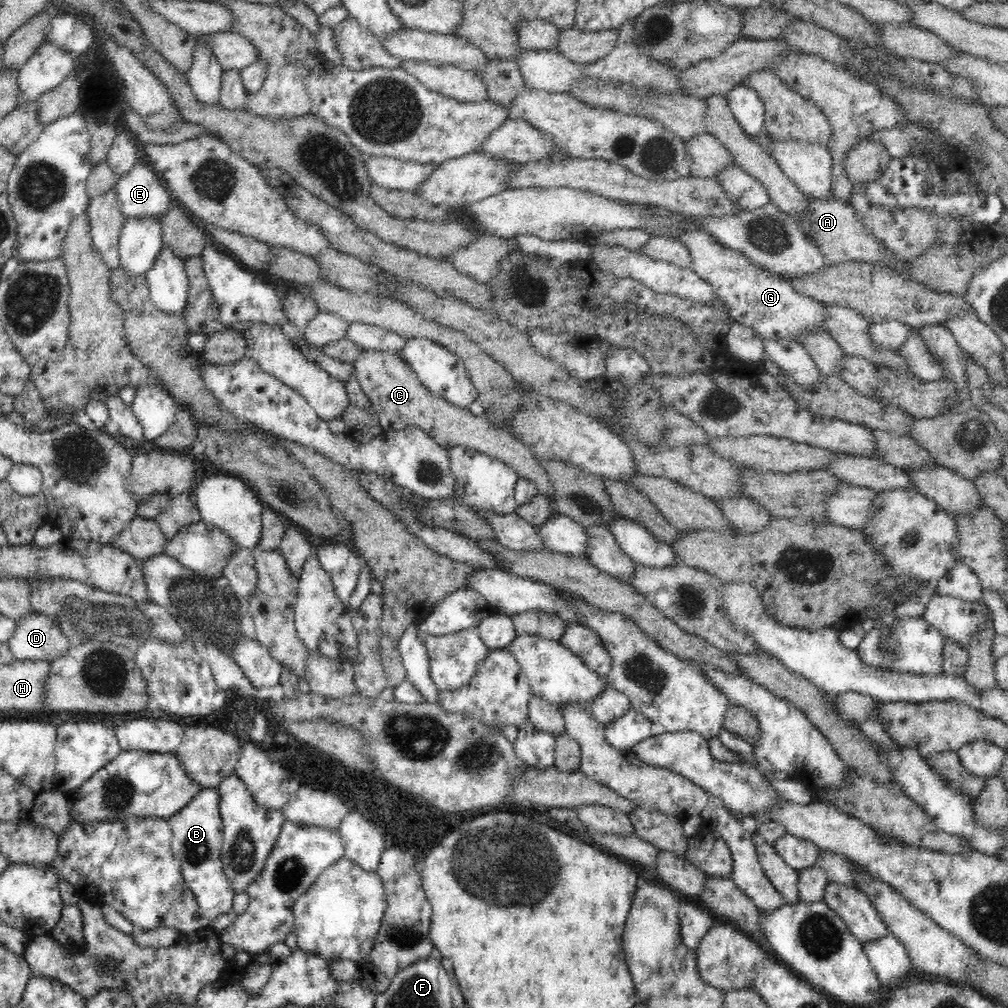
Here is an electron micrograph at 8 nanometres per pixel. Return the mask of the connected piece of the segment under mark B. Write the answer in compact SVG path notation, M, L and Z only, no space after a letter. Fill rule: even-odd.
M204 788L193 800L190 800L180 812L168 819L172 829L171 843L174 856L181 864L185 886L196 897L200 913L204 919L213 921L215 918L226 916L232 906L235 890L225 875L221 859L224 833L220 815L220 794L214 788Z

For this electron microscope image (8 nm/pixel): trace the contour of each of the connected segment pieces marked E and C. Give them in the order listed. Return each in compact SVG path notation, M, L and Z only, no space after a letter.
M141 157L131 172L120 175L115 184L120 211L125 219L136 217L156 217L166 212L167 206L174 201L162 186L160 176Z
M364 351L353 363L355 376L368 396L371 408L377 412L380 427L384 432L400 431L407 427L422 427L440 446L463 446L476 449L494 459L505 462L518 473L519 478L531 480L539 494L554 499L555 487L541 464L520 439L504 429L492 427L486 416L475 416L466 407L447 402L433 395L400 356L382 351Z

